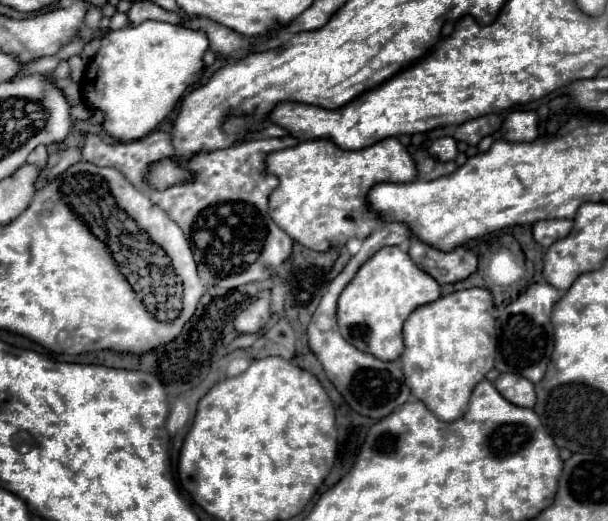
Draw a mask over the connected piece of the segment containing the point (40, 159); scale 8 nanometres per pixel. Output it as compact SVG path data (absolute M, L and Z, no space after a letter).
M38 145L38 147L28 155L28 163L40 165L40 169L46 167L46 159L48 159L48 147L46 147L46 145Z

